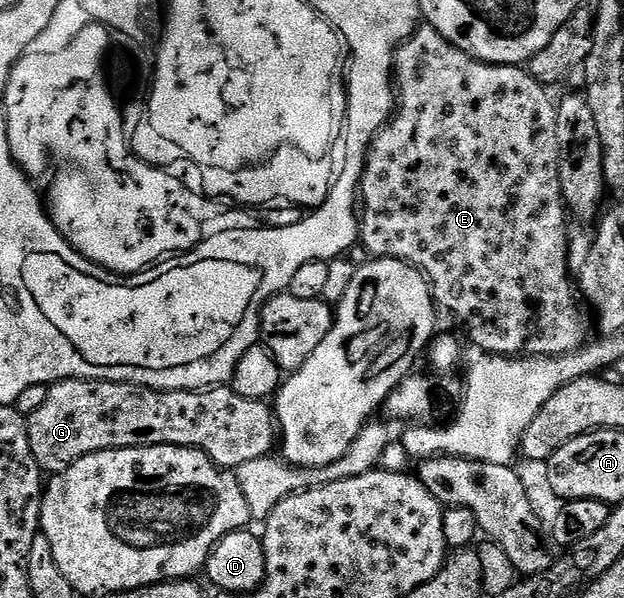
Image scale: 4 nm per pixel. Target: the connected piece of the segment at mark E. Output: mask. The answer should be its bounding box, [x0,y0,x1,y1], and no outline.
[357,25,593,357]

